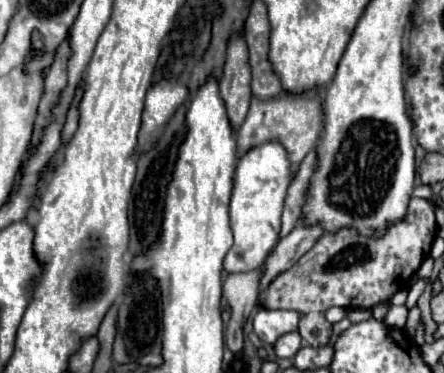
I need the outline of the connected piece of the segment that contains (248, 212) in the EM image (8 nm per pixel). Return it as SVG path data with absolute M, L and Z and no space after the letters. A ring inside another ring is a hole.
M269 140L261 146L249 148L235 172L235 186L231 194L231 230L235 236L235 244L225 256L225 270L231 272L249 272L261 266L275 246L281 230L281 214L287 198L287 190L291 184L291 160L287 150L277 140Z

